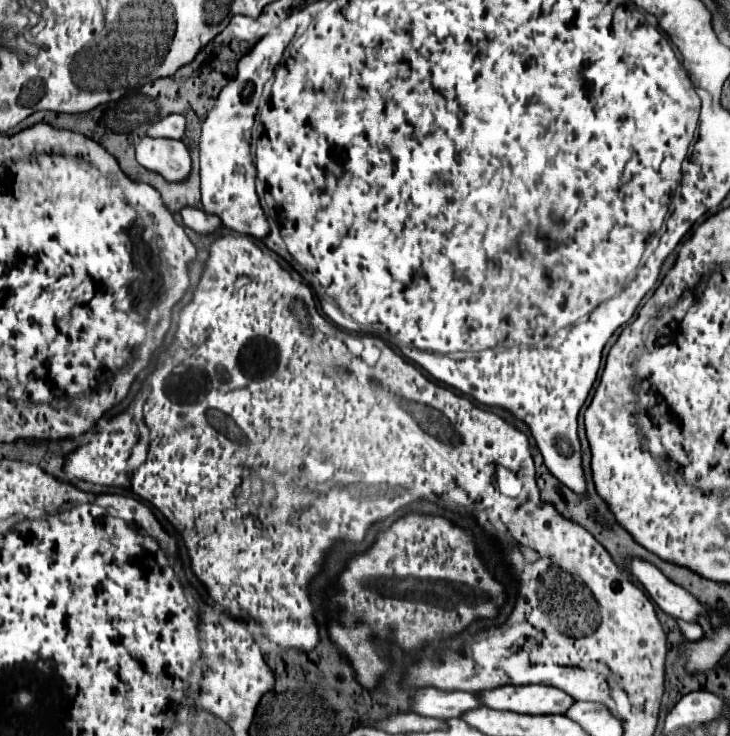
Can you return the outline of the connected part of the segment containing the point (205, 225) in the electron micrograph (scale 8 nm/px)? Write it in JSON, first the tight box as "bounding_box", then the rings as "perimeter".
{"bounding_box":[182,207,222,235],"perimeter":[[[184,207],[182,211],[182,221],[186,227],[190,227],[192,231],[200,233],[200,235],[208,235],[208,233],[214,233],[216,229],[222,227],[222,221],[214,215],[208,215],[206,211],[202,209],[196,209],[196,207]]]}

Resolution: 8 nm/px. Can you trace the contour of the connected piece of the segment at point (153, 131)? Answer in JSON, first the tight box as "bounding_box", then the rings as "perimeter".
{"bounding_box":[148,115,186,139],"perimeter":[[[168,115],[162,121],[154,123],[148,131],[150,137],[166,137],[166,139],[182,139],[186,129],[184,115]]]}

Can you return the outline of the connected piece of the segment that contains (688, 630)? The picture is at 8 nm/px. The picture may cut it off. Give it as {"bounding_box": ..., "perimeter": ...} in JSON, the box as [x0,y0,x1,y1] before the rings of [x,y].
{"bounding_box":[678,621,704,639],"perimeter":[[[678,621],[678,625],[680,625],[684,637],[688,637],[688,639],[702,639],[702,635],[704,635],[700,625],[690,625],[690,623],[682,623],[682,621]]]}

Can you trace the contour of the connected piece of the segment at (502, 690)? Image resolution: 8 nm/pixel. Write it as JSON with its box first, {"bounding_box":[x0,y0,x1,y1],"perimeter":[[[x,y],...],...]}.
{"bounding_box":[478,685,574,715],"perimeter":[[[506,685],[478,695],[482,697],[482,703],[490,709],[530,715],[566,713],[574,703],[574,697],[550,685]]]}

